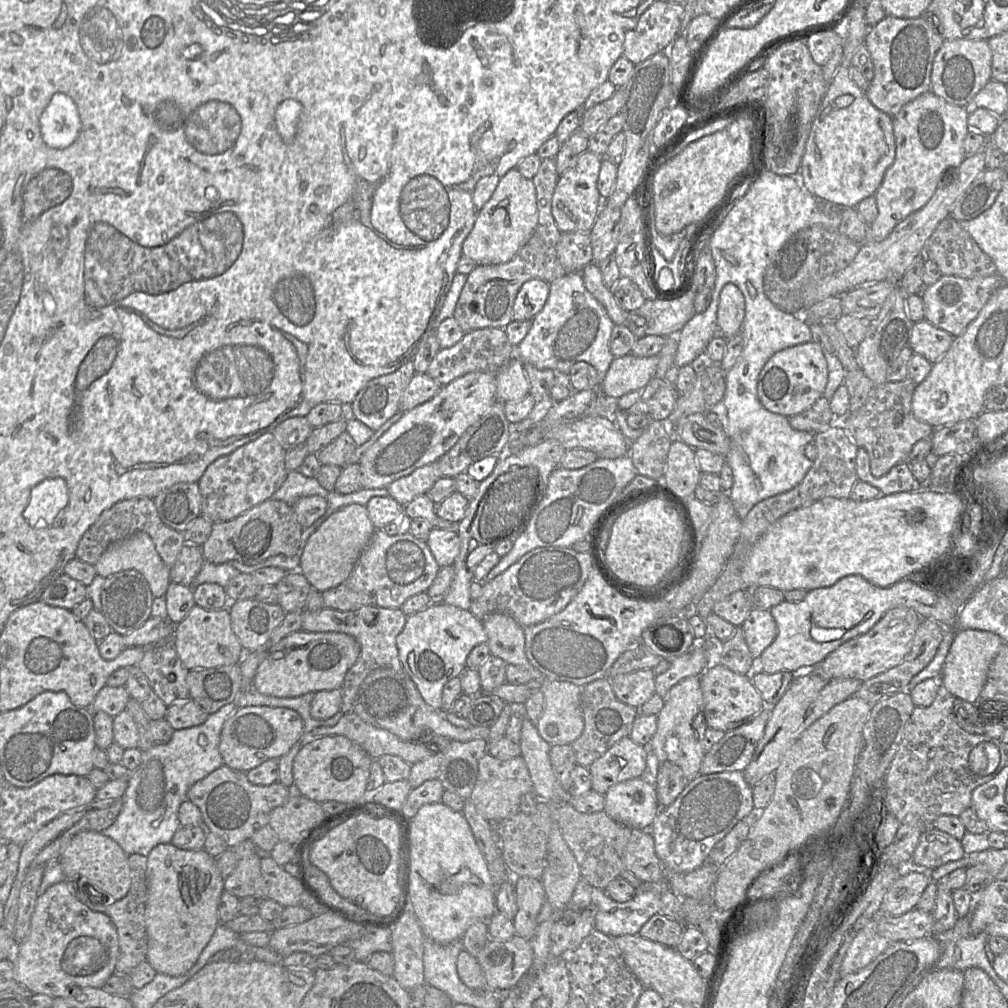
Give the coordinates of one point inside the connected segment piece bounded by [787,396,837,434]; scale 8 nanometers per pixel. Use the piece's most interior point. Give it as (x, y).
(819, 416)

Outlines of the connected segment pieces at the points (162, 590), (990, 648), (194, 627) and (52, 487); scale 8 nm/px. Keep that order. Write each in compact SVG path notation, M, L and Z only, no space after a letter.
M144 531L111 543L94 568L98 575L109 577L134 569L147 580L154 597L165 596L171 582L170 568L163 562L151 537Z
M963 629L955 631L955 637L945 659L940 679L948 691L957 698L975 703L987 680L990 664L1004 641L989 631Z
M197 604L181 622L175 625L173 646L189 671L238 664L246 654L232 629L229 610L205 609Z
M61 477L39 482L22 515L30 525L50 525L68 503L68 488Z

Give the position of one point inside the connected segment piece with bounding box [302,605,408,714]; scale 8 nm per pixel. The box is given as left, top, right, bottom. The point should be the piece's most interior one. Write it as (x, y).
(375, 628)

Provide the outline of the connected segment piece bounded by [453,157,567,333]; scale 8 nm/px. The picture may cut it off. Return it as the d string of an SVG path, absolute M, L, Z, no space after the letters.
M555 157L542 159L538 172L532 178L538 208L538 224L532 237L511 261L477 265L467 275L453 314L465 333L487 327L505 328L513 320L514 301L524 282L542 279L551 283L567 274L557 256L556 246L562 233L552 215L552 196L558 178Z

